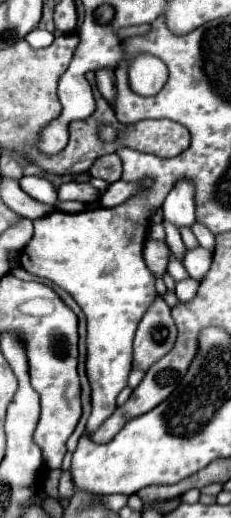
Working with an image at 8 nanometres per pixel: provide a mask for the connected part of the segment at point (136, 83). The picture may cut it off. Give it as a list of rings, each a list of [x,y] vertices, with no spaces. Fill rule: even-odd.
[[[139,54],[129,66],[129,84],[137,94],[153,96],[167,82],[167,66],[155,56]]]

